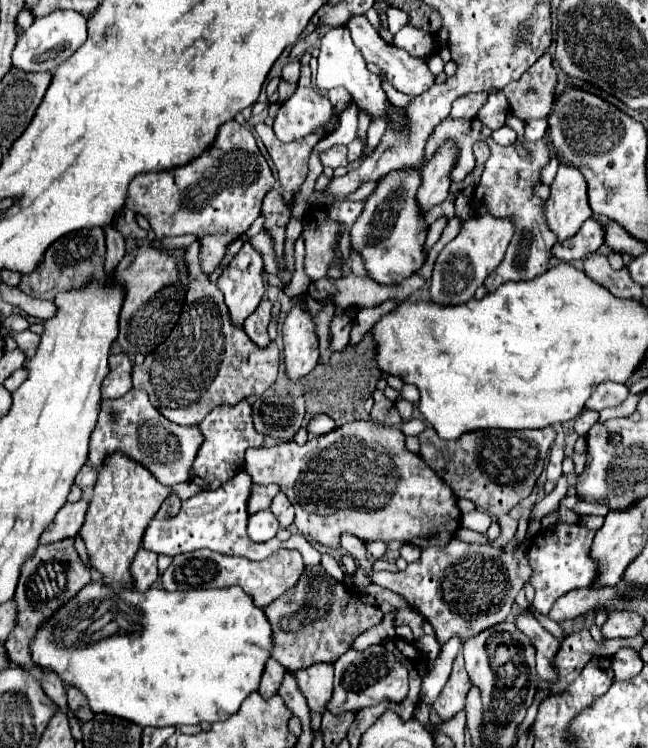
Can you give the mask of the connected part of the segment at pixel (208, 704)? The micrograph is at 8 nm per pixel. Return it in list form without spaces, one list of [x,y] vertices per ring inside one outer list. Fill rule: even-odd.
[[[90,582],[86,588],[70,600],[70,604],[64,604],[60,612],[54,612],[46,624],[36,632],[34,640],[30,640],[30,654],[36,666],[42,668],[52,668],[52,672],[58,674],[60,680],[66,684],[78,688],[82,694],[86,694],[90,710],[94,714],[110,714],[118,716],[124,720],[130,720],[138,726],[154,726],[154,728],[164,728],[164,726],[182,726],[182,724],[200,724],[200,722],[220,722],[238,712],[242,700],[258,690],[260,676],[264,670],[264,664],[270,656],[272,650],[272,628],[260,608],[254,606],[250,596],[242,592],[238,586],[230,588],[220,588],[220,590],[188,590],[188,592],[166,592],[158,588],[150,588],[146,592],[134,592],[134,590],[116,590],[100,582]]]

